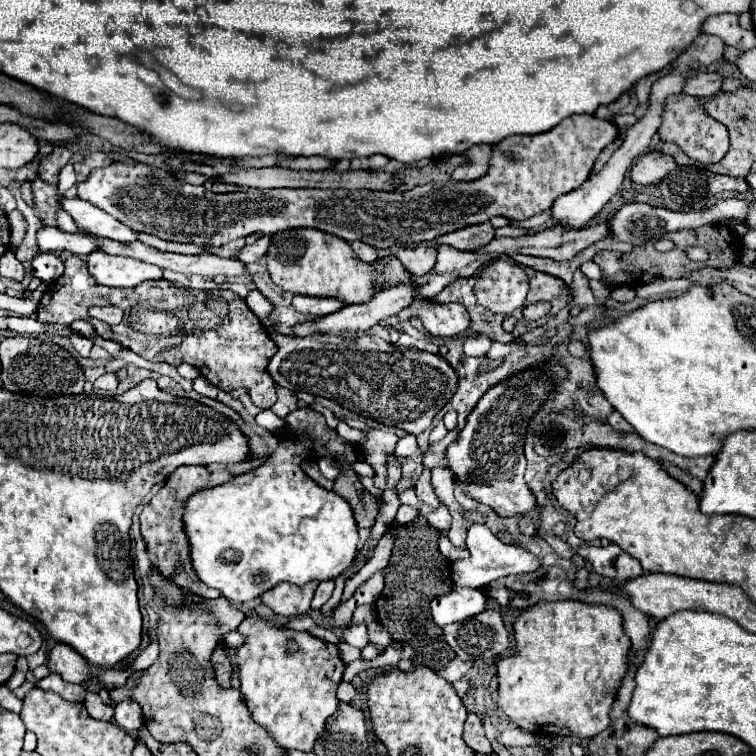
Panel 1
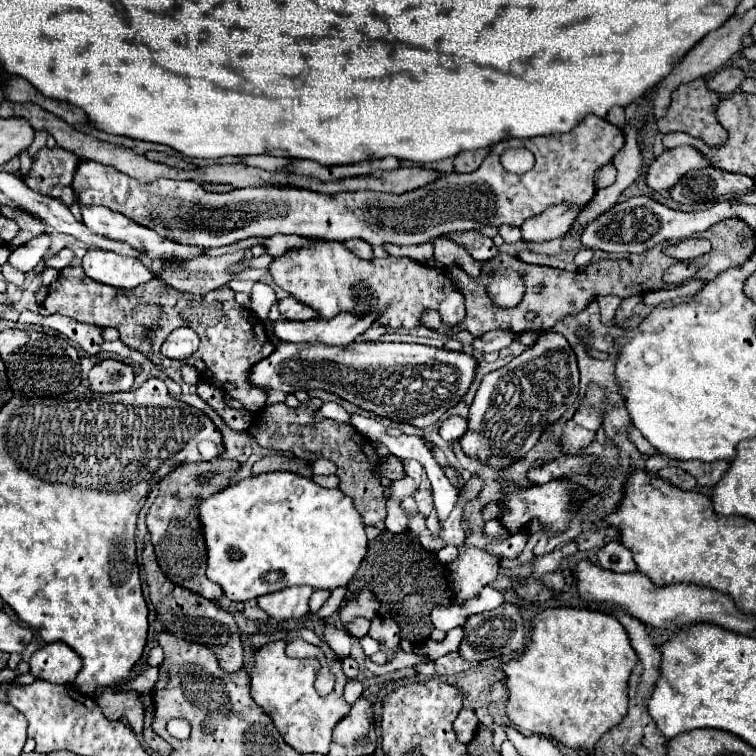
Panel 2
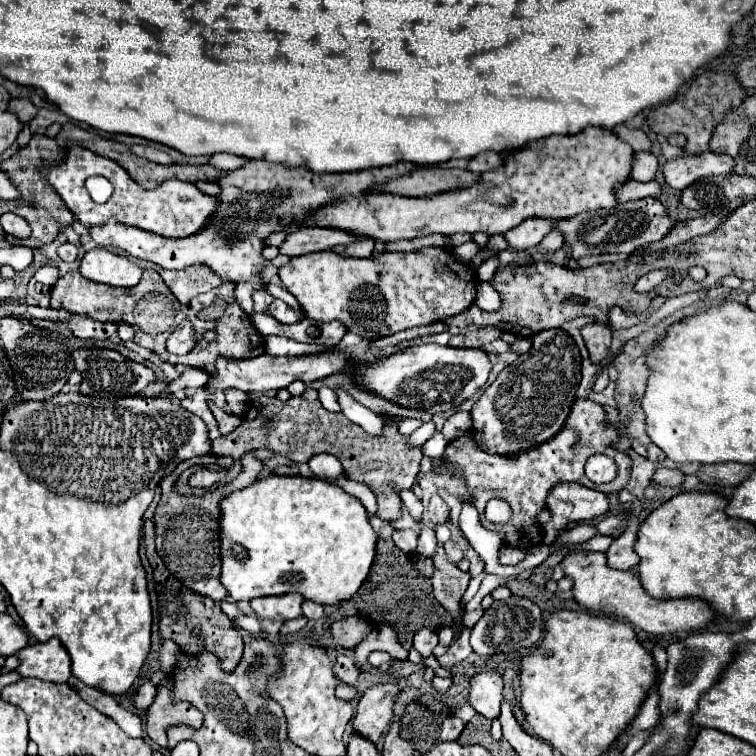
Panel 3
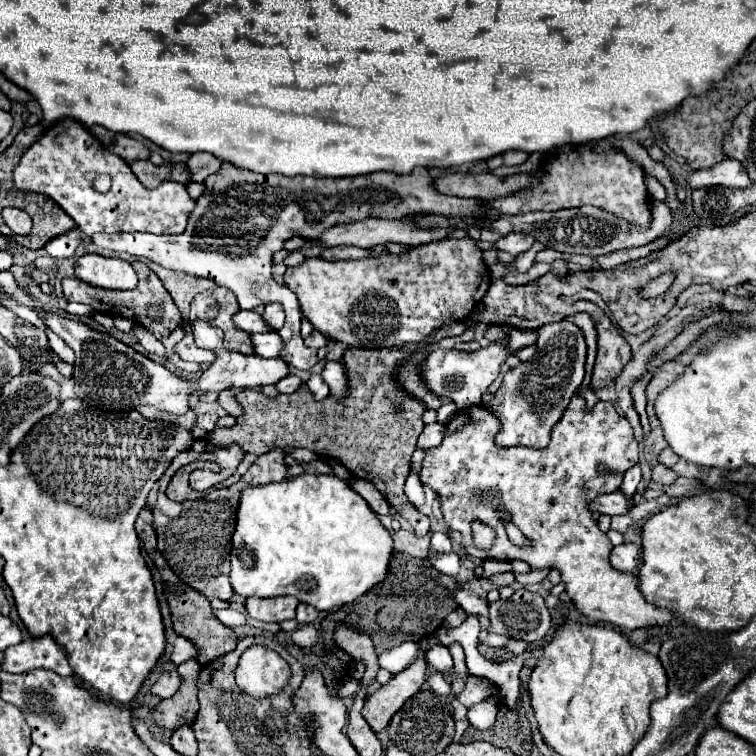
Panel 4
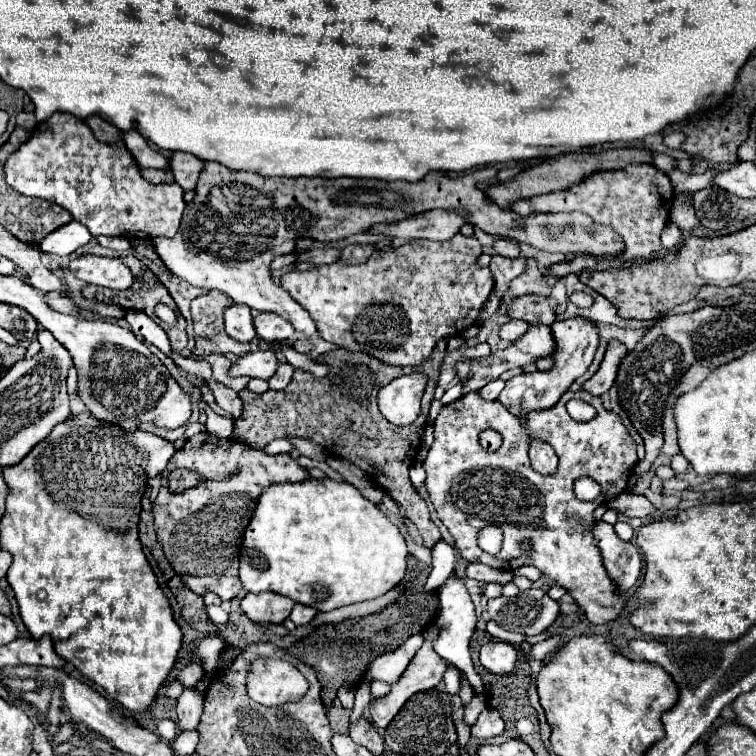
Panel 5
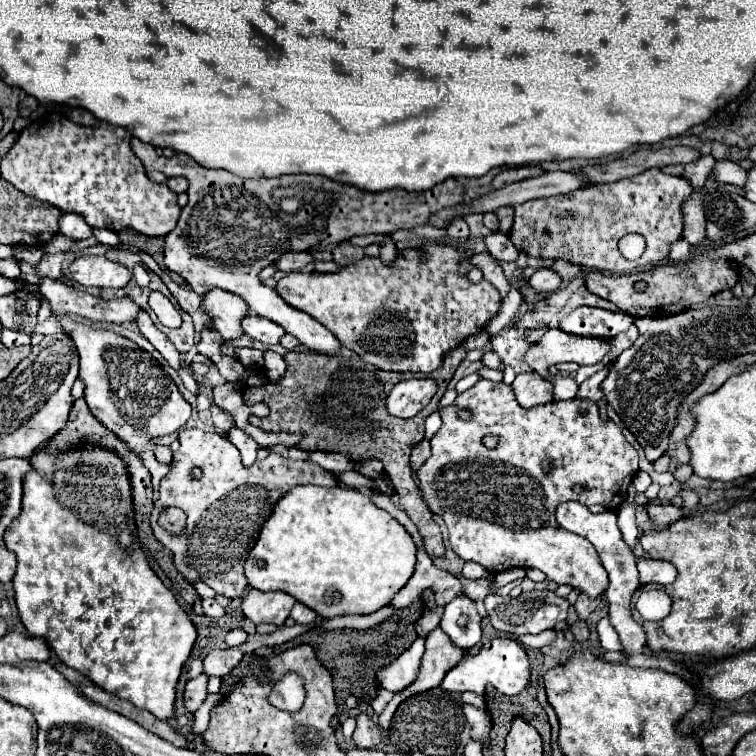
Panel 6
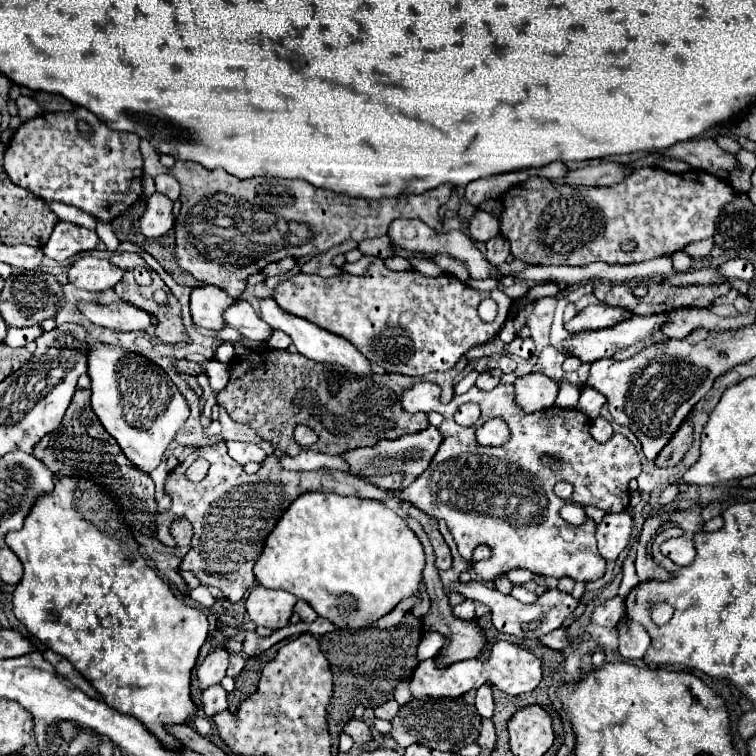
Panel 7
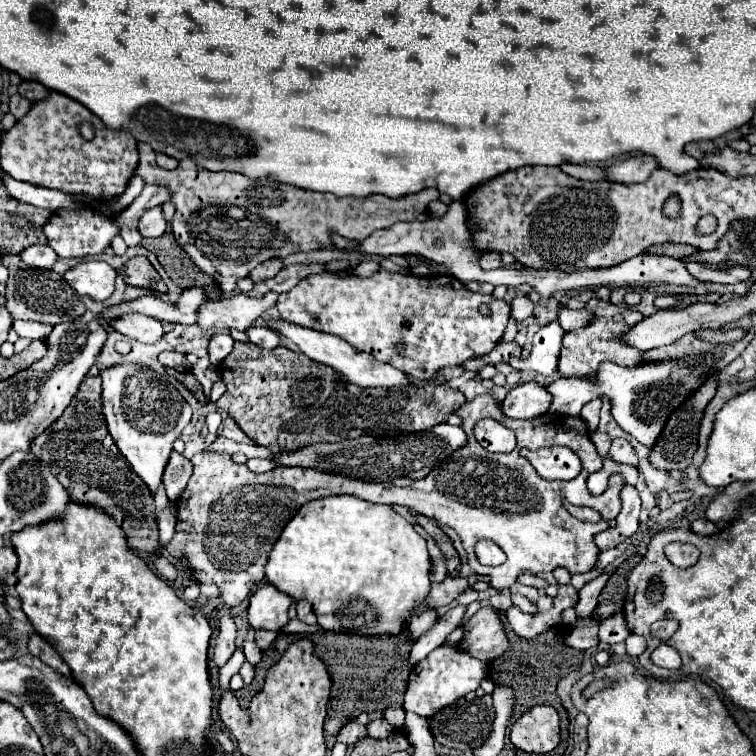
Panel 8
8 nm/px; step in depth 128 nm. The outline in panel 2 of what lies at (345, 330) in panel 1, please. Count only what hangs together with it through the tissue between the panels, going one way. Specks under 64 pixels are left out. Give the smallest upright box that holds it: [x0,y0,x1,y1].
[266,312,372,346]

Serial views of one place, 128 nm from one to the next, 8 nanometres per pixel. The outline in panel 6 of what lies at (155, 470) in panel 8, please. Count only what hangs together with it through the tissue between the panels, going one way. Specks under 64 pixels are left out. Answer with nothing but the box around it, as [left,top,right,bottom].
[62,320,190,450]

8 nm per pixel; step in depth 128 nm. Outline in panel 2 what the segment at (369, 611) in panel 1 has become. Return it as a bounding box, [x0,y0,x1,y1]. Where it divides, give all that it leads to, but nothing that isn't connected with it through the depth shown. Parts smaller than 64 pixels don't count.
[346,618,370,638]

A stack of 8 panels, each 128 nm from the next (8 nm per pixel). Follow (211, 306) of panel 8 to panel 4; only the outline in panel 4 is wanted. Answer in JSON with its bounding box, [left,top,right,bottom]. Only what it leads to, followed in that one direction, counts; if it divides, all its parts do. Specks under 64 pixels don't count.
[262,304,284,332]

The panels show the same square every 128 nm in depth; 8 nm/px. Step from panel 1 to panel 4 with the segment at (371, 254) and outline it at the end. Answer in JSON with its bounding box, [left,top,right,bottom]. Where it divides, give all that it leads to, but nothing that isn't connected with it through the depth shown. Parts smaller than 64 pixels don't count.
[320,246,370,260]

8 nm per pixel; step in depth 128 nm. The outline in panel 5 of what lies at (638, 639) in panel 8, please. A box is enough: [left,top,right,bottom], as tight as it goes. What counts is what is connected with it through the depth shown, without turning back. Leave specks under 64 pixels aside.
[592,520,642,592]

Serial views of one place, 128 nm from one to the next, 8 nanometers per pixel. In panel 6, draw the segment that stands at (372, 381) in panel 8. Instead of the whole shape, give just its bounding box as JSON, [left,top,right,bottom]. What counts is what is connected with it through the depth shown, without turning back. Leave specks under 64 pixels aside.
[132,138,464,356]

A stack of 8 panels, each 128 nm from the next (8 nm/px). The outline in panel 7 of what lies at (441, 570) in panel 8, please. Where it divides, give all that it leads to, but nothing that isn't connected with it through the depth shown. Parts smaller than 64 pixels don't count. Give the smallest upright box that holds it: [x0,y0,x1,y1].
[406,518,488,668]

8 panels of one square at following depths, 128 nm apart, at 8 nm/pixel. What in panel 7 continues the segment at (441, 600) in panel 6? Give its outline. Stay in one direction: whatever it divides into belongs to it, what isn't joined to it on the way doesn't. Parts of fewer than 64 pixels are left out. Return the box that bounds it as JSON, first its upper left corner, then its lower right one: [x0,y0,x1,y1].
[452,580,578,640]

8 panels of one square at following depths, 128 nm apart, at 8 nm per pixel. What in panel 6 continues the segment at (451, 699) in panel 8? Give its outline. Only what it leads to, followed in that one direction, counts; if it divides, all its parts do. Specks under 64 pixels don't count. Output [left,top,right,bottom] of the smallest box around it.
[440,638,530,696]

